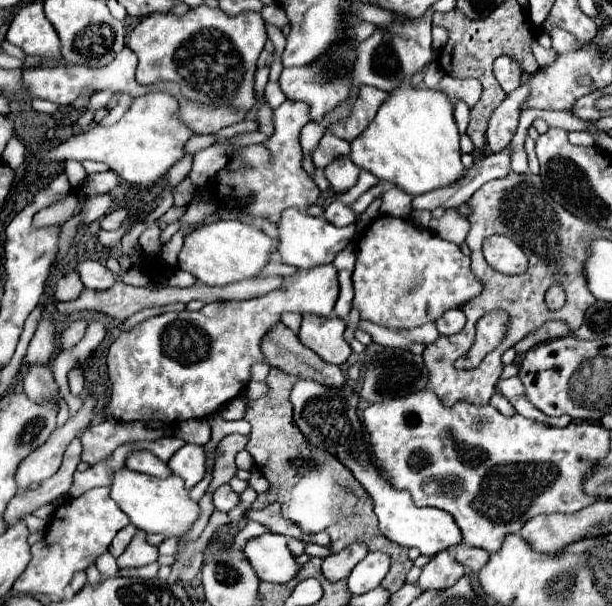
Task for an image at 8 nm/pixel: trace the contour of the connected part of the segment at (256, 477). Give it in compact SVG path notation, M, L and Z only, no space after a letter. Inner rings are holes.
M252 469L250 473L252 473L252 477L250 477L250 487L254 487L258 493L266 491L266 489L268 489L268 481L266 481L264 475L260 473L260 469Z

